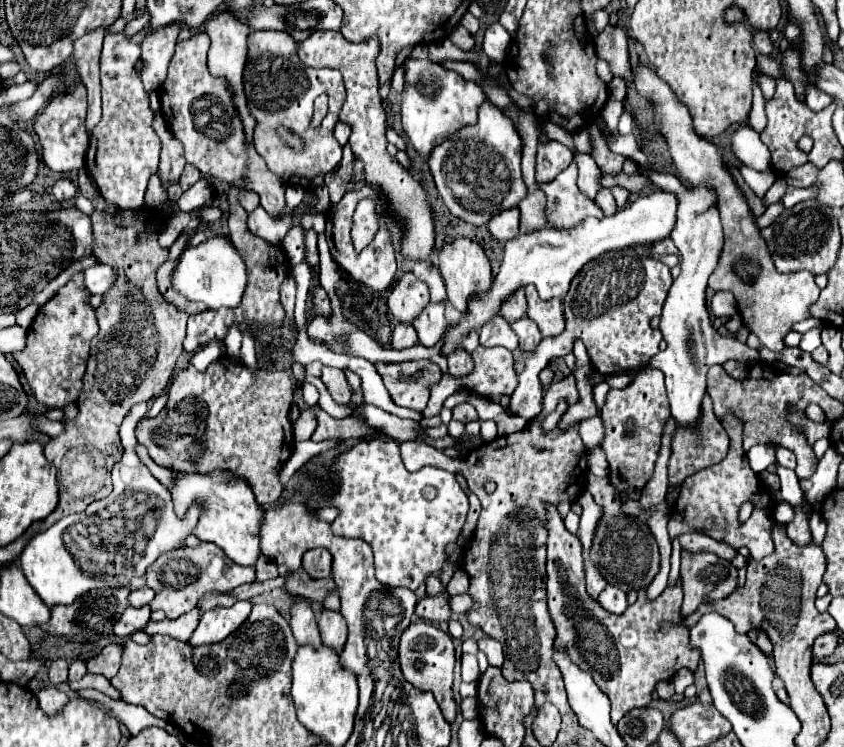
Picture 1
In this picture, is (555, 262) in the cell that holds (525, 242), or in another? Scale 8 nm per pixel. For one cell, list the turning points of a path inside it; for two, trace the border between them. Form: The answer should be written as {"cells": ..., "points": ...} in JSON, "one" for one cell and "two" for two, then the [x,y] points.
{"cells":"one","points":[[521,256]]}

